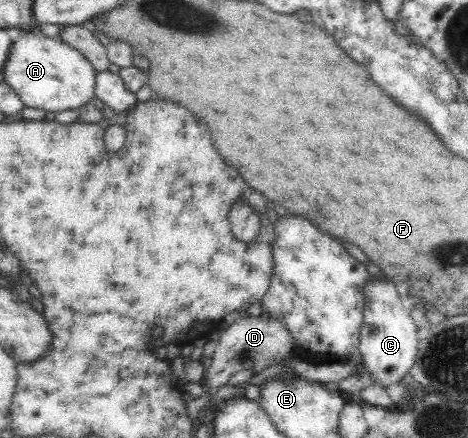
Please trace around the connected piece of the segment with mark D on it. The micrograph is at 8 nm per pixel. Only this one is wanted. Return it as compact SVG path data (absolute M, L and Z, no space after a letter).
M265 313L259 316L242 314L225 331L220 333L216 350L212 355L209 371L204 373L203 384L206 389L215 392L228 383L229 378L239 371L251 370L251 375L259 375L268 367L295 359L292 351L298 348L284 323Z

